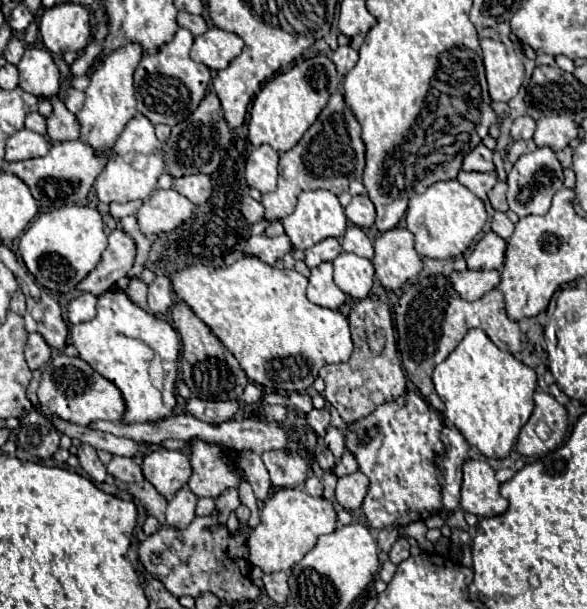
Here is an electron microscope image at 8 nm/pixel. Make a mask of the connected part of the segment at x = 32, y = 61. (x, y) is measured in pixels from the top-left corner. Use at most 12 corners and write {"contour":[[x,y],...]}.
{"contour":[[27,46],[17,64],[25,92],[51,98],[59,70],[47,50]]}

